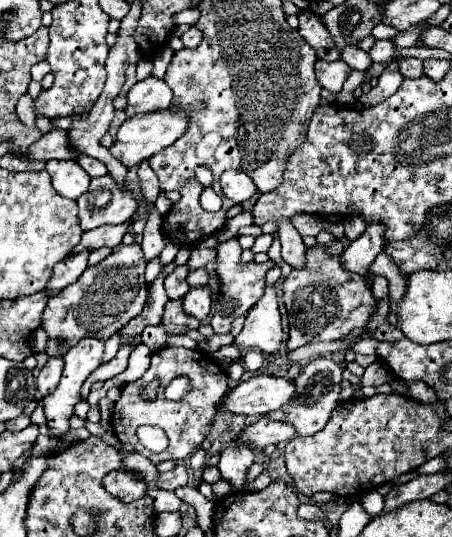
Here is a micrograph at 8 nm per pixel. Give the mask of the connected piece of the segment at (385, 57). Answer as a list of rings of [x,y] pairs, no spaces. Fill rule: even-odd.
[[[376,40],[374,48],[370,50],[370,58],[374,62],[380,62],[380,64],[386,64],[392,60],[392,56],[398,52],[398,48],[390,42],[390,40]]]

